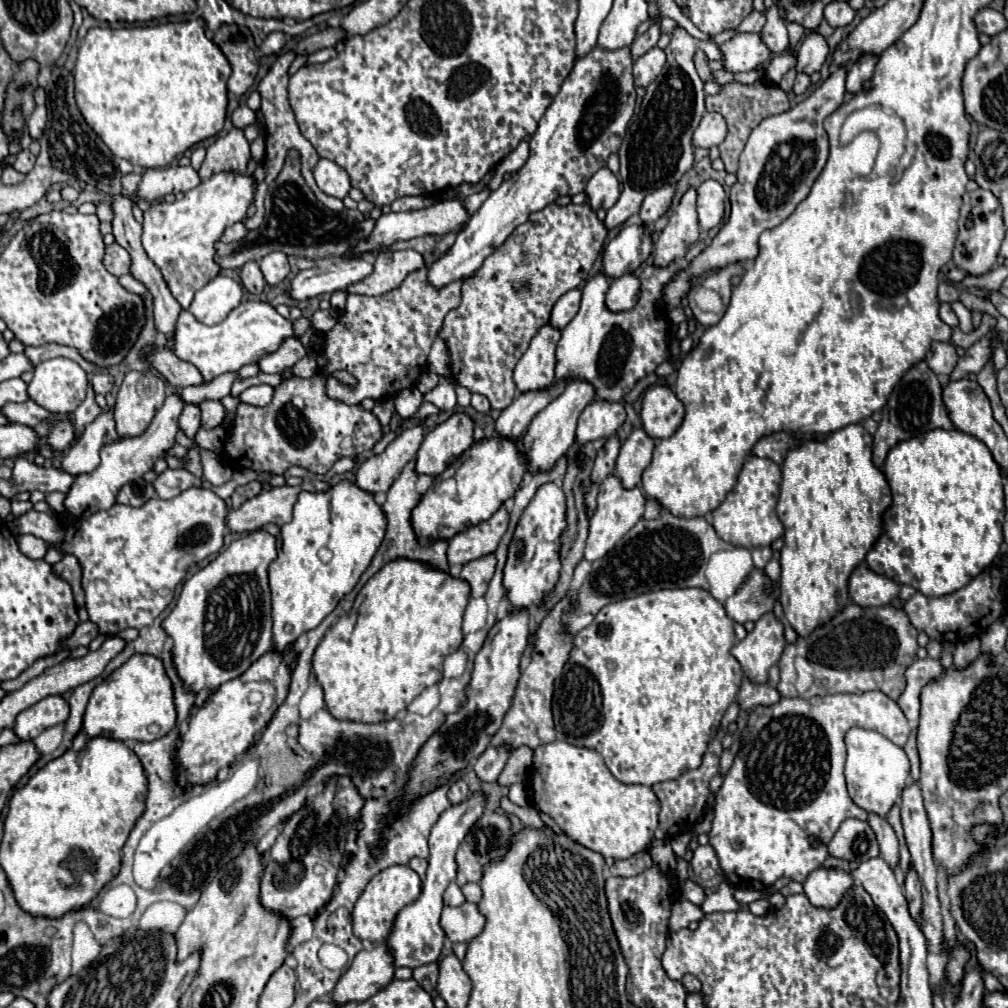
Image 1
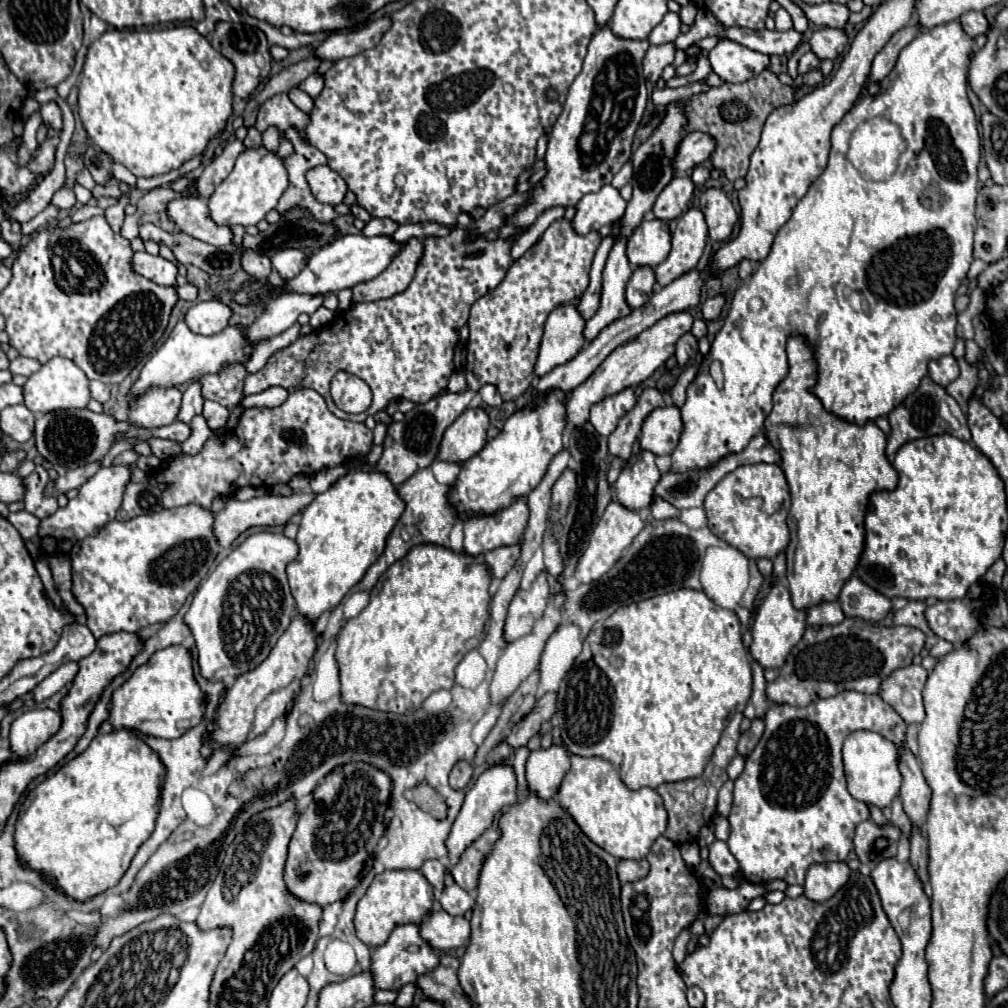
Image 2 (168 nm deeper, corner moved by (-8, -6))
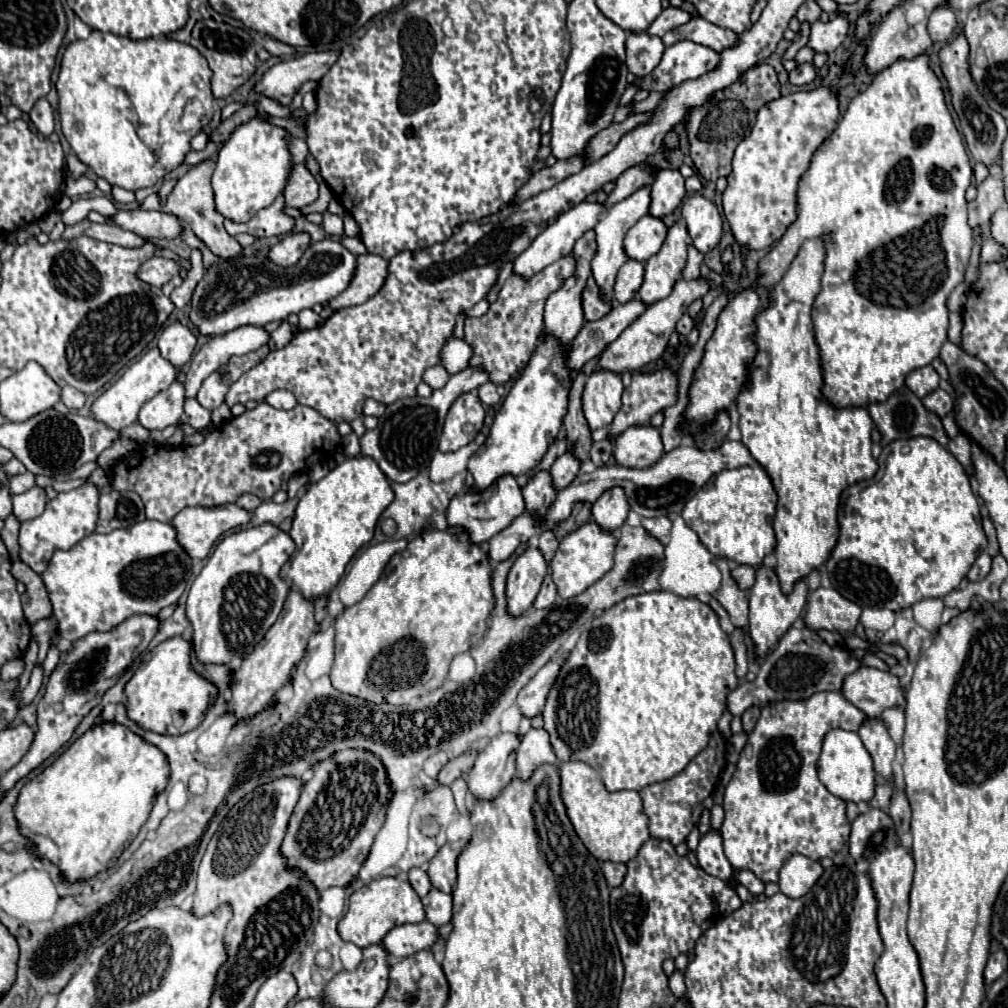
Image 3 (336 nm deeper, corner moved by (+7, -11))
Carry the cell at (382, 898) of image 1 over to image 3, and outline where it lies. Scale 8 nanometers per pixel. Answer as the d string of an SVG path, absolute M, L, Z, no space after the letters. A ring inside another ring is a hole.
M381 877L371 881L369 885L363 885L359 891L351 895L349 909L345 917L339 921L337 929L343 941L355 943L357 947L363 949L367 945L379 943L393 927L405 923L419 923L423 919L425 919L425 909L411 883L399 877Z

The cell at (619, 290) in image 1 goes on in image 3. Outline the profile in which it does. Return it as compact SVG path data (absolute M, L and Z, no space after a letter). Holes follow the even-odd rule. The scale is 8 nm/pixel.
M629 259L621 271L617 273L617 281L615 281L615 301L617 303L627 303L631 301L639 287L643 283L643 263L637 263L633 259Z

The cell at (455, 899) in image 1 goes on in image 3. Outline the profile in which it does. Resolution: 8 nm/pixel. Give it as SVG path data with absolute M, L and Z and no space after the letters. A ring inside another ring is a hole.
M433 889L421 901L423 901L425 913L427 913L427 921L431 921L437 927L451 921L451 911L453 911L453 897L451 895L447 895L439 889Z

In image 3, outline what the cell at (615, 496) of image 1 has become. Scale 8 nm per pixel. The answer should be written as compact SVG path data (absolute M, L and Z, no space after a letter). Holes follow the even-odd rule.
M593 519L581 525L577 531L563 537L563 541L559 543L557 555L553 557L553 563L551 563L551 575L553 575L553 581L557 583L559 595L563 599L569 599L585 591L585 587L593 585L597 579L601 579L613 567L615 545L617 545L617 537L611 531L601 529Z

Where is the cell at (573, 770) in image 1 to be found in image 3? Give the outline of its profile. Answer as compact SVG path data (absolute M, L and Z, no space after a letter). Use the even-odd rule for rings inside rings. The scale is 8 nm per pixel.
M583 761L561 763L557 767L561 777L561 801L567 815L575 827L575 833L587 847L587 851L599 861L627 863L631 861L639 847L649 839L647 815L637 791L615 791L609 793L599 777L599 773Z

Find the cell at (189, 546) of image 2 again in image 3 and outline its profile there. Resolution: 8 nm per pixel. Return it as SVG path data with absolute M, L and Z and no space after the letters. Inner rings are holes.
M151 519L127 529L113 529L105 535L87 535L69 551L57 551L49 561L49 567L41 573L53 603L53 617L59 621L59 635L69 641L77 641L91 631L111 631L133 615L157 615L159 609L179 601L191 575L193 559L179 545L175 527L171 523Z

